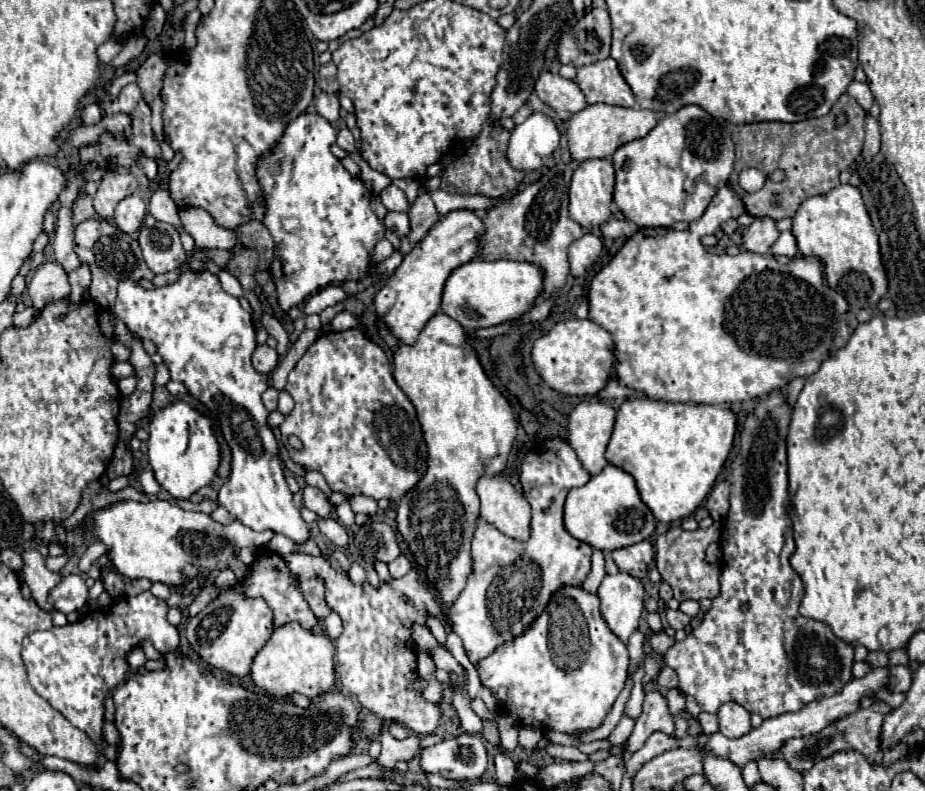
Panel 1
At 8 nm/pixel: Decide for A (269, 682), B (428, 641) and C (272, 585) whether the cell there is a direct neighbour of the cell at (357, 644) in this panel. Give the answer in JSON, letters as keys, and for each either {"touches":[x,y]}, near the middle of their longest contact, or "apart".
{"A":{"touches":[335,662]},"B":{"touches":[411,634]},"C":{"touches":[288,569]}}

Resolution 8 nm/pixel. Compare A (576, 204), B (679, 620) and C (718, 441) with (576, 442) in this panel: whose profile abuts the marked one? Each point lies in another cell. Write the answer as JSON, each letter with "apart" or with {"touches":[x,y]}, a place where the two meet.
{"A":"apart","B":"apart","C":{"touches":[610,436]}}

